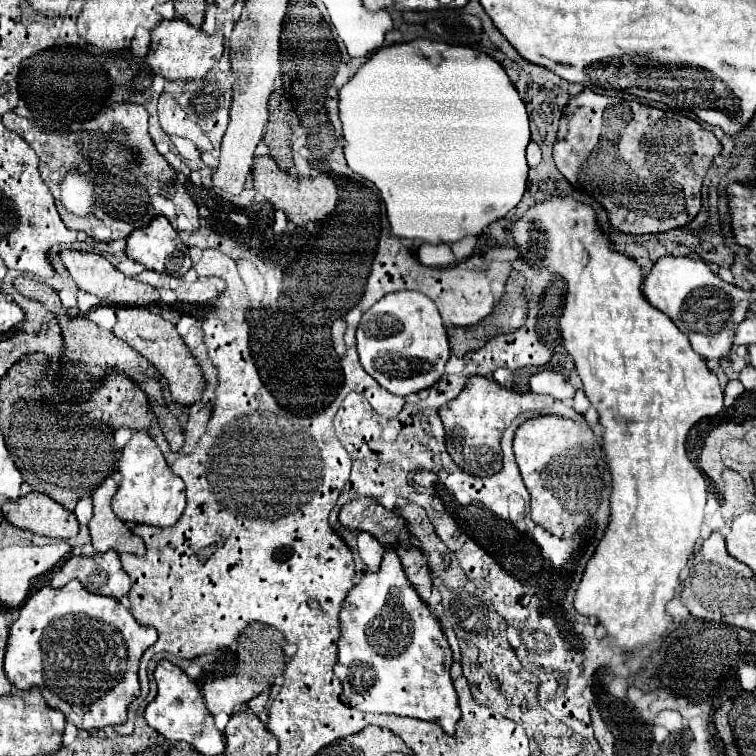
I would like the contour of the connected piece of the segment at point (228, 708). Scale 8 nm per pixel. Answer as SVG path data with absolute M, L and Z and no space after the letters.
M251 624L243 636L239 638L239 650L237 650L239 662L235 668L235 674L231 676L223 676L223 678L213 678L209 682L203 684L201 692L205 698L205 704L209 708L209 712L213 716L217 716L219 712L225 714L235 714L239 712L239 708L249 702L251 698L255 698L257 694L261 694L267 686L271 686L275 682L275 678L279 678L285 670L285 660L283 660L283 640L279 632L273 632L261 624Z

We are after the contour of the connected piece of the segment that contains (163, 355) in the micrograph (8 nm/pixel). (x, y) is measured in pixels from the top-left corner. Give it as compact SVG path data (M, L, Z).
M121 306L115 310L115 314L117 314L117 324L113 326L113 334L125 340L129 346L133 346L141 356L145 356L159 370L159 374L165 378L169 386L173 402L183 406L197 402L205 386L203 372L197 364L197 358L193 358L193 354L177 334L177 328L163 316L153 314L151 310L141 306Z

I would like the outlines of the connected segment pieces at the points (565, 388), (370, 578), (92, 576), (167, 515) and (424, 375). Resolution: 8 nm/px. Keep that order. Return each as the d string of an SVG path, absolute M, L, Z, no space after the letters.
M551 370L535 372L529 378L529 386L531 386L531 392L549 394L555 400L565 400L565 398L573 398L575 396L575 386L567 378L563 378L557 372L551 372Z
M385 552L377 574L363 574L363 580L347 594L339 616L341 638L339 638L339 660L335 664L335 676L343 684L343 696L361 712L373 714L397 714L411 716L439 724L445 734L455 734L455 724L461 718L457 704L457 692L449 676L453 662L449 642L439 626L439 620L431 614L429 606L421 602L413 586L405 580L405 572L395 552Z
M105 552L93 556L71 556L59 572L53 574L51 586L61 588L71 580L79 580L83 588L91 594L111 596L121 600L131 588L129 576L123 572L119 554Z
M135 432L125 444L119 458L121 482L111 500L113 512L123 522L151 524L151 526L173 526L185 510L185 484L179 476L171 472L161 450L153 444L153 438L147 432Z
M415 290L387 294L363 314L357 328L357 352L365 372L397 396L409 396L431 388L443 376L445 362L451 356L437 306Z

